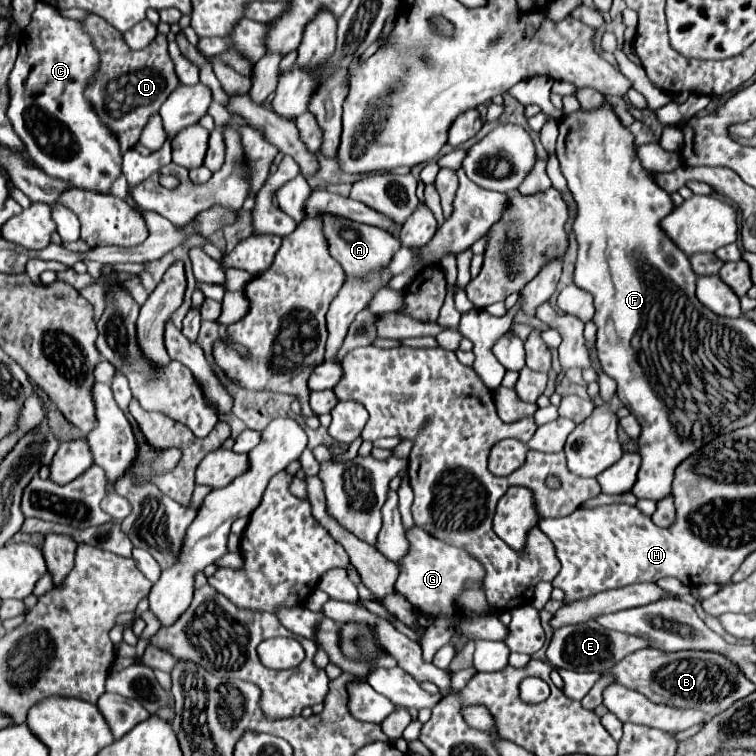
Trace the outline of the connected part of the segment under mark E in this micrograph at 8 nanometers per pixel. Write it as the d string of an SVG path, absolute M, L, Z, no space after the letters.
M585 621L585 623L565 625L561 629L555 629L555 633L549 641L549 647L547 647L547 659L555 669L571 669L571 671L579 671L579 673L587 673L587 671L603 673L603 671L611 669L615 663L619 663L623 657L627 657L639 649L647 649L647 647L649 647L647 639L605 629L597 621Z

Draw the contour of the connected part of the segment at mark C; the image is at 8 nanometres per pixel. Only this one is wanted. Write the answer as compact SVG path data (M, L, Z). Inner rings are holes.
M37 3L31 23L23 31L15 67L7 79L7 117L21 137L29 157L51 177L71 181L77 187L105 193L121 175L121 151L117 137L99 125L83 91L99 67L99 53L81 33L81 23L65 19L47 3Z

